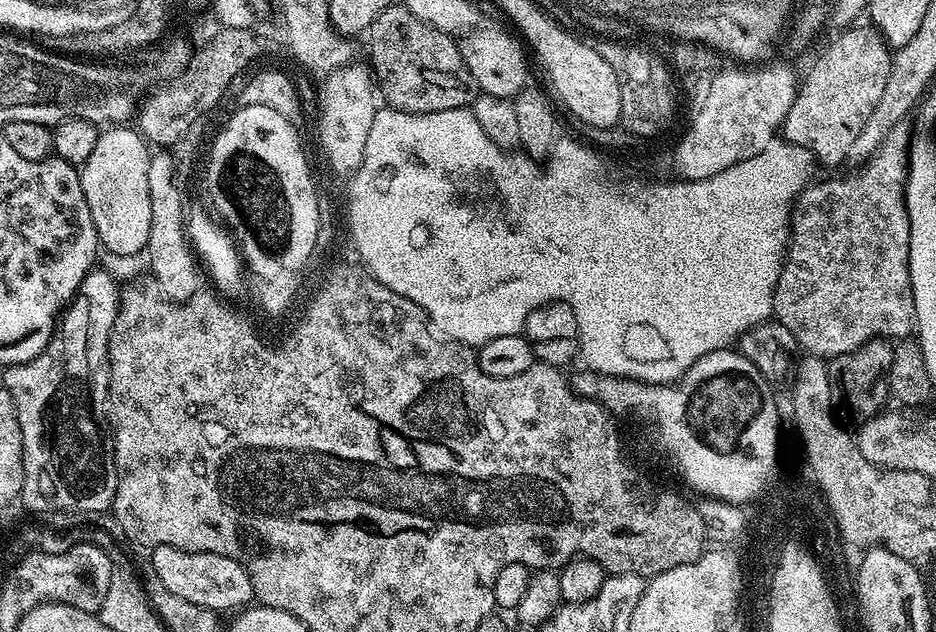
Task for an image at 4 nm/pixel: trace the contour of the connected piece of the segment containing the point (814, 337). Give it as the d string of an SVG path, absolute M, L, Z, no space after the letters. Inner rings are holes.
M907 123L894 126L852 177L836 176L821 184L809 183L794 205L790 239L772 307L775 319L780 319L808 347L809 353L821 358L841 356L873 338L908 338L913 335L916 307L908 265L910 222L906 185L914 132L908 127Z

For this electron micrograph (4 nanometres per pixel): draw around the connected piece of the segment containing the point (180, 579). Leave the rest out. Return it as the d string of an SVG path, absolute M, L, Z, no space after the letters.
M174 546L153 548L150 556L152 556L151 575L157 576L162 586L170 590L170 594L178 594L178 598L186 598L186 602L194 602L194 606L202 606L211 612L225 614L224 612L231 613L233 610L243 609L253 599L248 572L239 561L231 560L228 556L209 552L187 552Z

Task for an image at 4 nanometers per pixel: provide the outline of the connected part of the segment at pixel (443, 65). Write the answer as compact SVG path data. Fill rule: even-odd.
M389 6L384 8L378 14L378 18L372 23L371 28L366 33L368 39L368 52L372 55L371 71L374 73L375 83L378 85L379 95L384 95L383 103L387 107L399 112L437 112L438 110L454 110L455 108L468 108L476 103L476 97L481 95L480 84L476 81L476 76L470 74L470 70L466 66L466 62L460 53L459 43L449 33L440 32L434 26L430 26L426 22L422 22L414 14L410 14L410 10L406 10L402 6Z

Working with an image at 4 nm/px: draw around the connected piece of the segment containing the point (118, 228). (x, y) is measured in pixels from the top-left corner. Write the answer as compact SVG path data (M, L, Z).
M108 126L101 131L90 158L79 169L86 204L94 218L101 245L116 256L136 256L145 251L150 238L150 155L149 141L128 126Z

